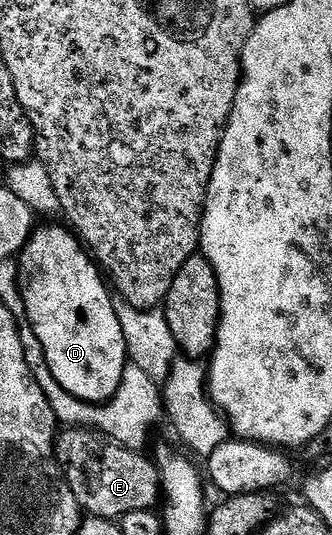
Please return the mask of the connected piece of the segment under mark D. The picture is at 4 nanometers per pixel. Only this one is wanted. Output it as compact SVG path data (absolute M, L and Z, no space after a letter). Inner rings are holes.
M37 226L33 230L32 238L18 256L20 292L26 305L26 317L30 325L34 325L34 337L38 337L42 345L54 381L58 381L66 393L82 401L105 403L118 393L122 373L129 364L126 337L115 313L113 292L101 268L84 243L67 226L64 227Z

